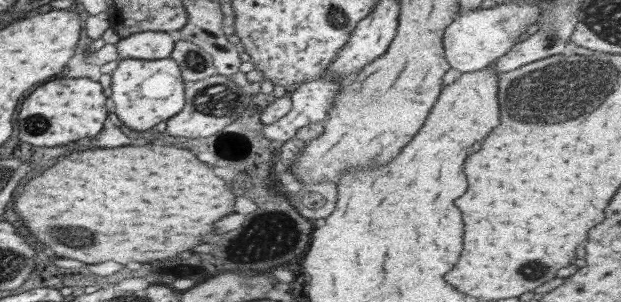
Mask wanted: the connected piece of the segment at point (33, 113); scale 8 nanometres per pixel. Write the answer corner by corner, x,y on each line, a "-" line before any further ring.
87,77
51,80
33,90
21,102
17,112
17,136
21,142
33,146
61,146
85,136
95,136
107,116
103,104
105,96
101,94
99,84
91,82

